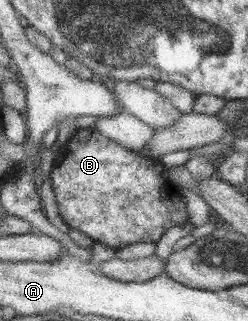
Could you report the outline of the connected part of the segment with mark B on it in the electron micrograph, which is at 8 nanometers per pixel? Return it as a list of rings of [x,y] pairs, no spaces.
[[[87,127],[78,129],[71,134],[71,137],[66,141],[66,144],[61,146],[61,150],[53,160],[49,179],[50,183],[52,183],[52,192],[54,193],[57,209],[62,220],[69,226],[69,228],[75,228],[82,234],[88,236],[93,242],[104,242],[108,248],[116,249],[137,242],[156,243],[160,236],[162,236],[162,233],[165,233],[170,227],[190,223],[184,202],[182,202],[181,188],[168,176],[167,167],[153,157],[144,156],[144,154],[140,154],[140,152],[131,151],[130,149],[116,144],[114,140],[110,140],[110,138],[106,138],[103,134],[96,132],[94,128]]]

